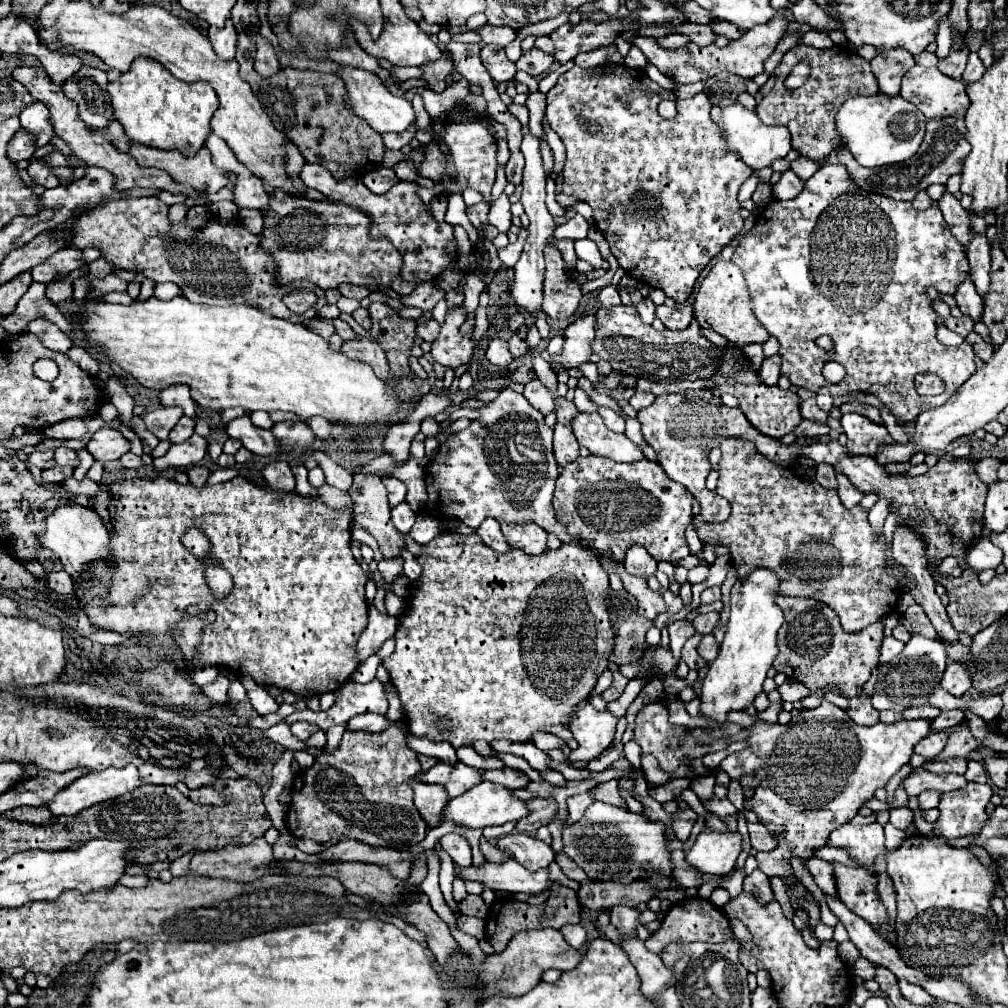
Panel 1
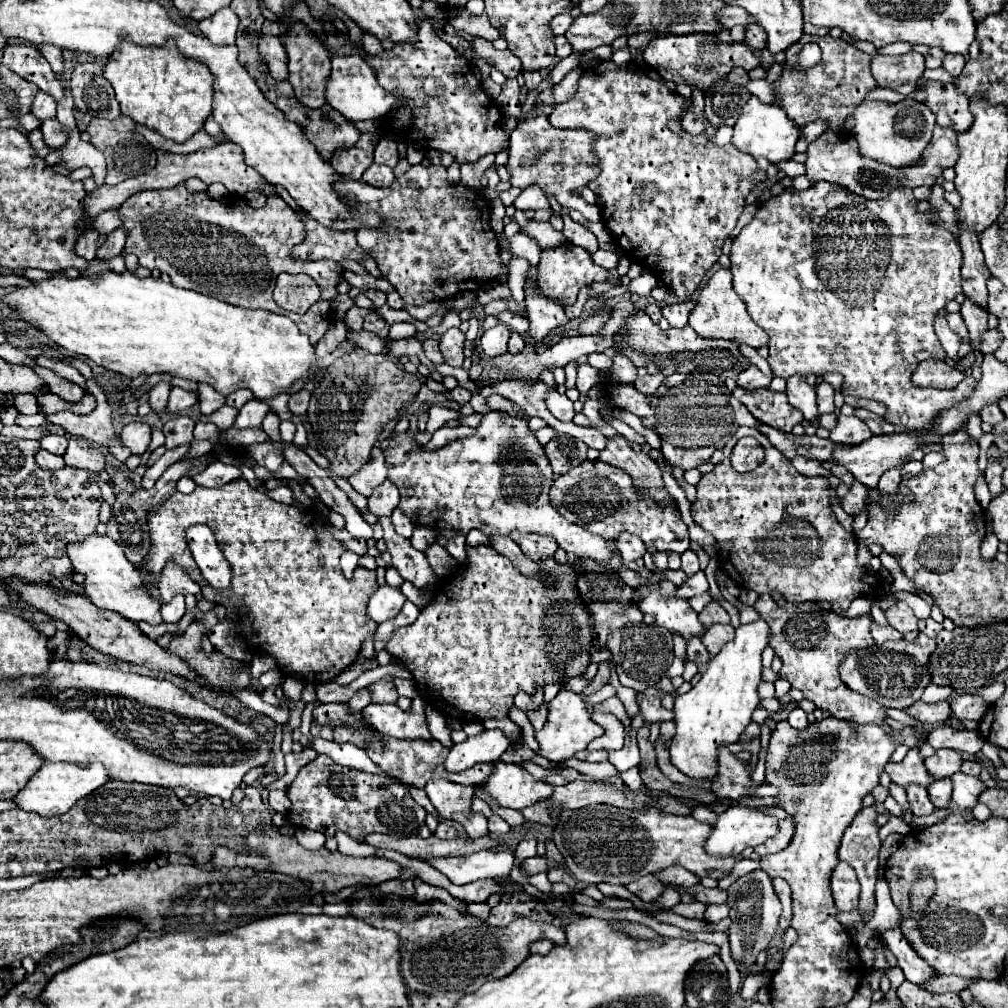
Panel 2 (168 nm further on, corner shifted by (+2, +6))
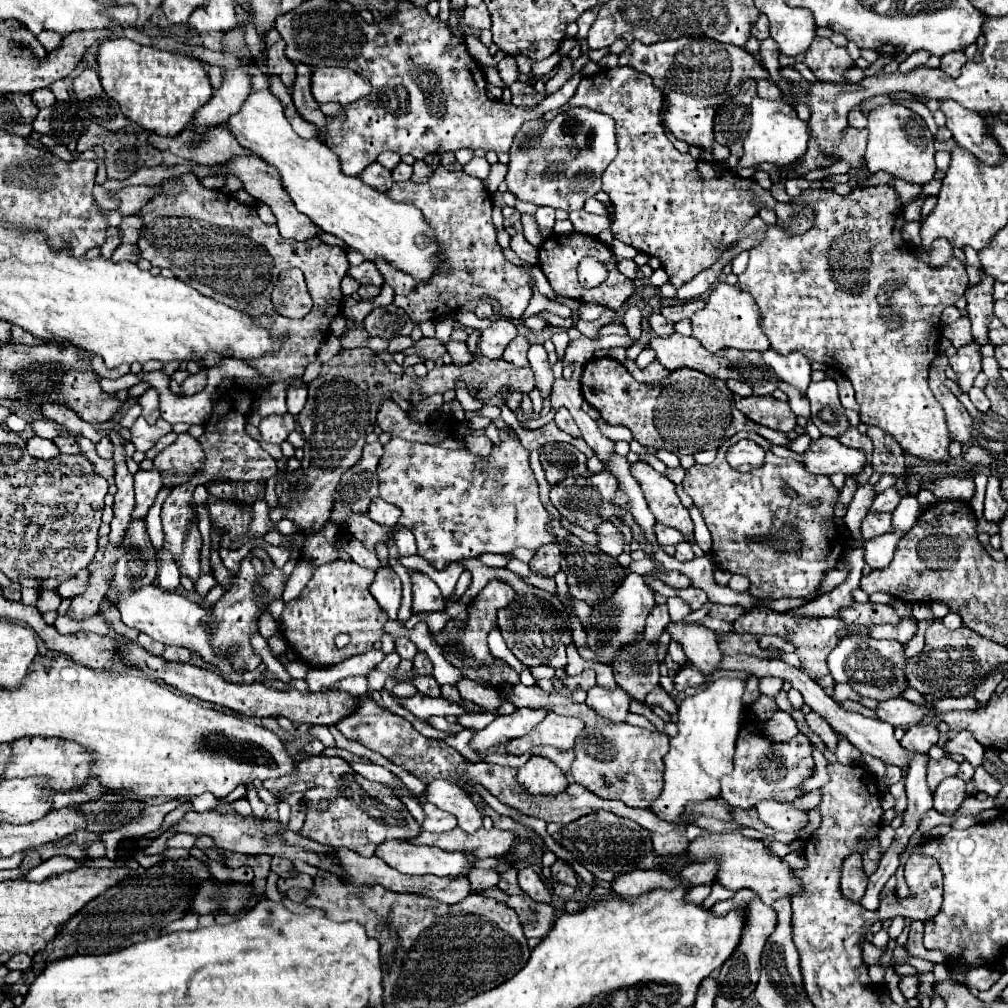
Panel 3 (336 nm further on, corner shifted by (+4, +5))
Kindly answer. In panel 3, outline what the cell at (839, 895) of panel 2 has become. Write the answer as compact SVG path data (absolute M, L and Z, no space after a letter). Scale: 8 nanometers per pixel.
M851 854L849 858L845 858L843 870L841 870L841 892L845 894L845 898L859 902L865 894L867 880L869 876L863 870L861 854Z

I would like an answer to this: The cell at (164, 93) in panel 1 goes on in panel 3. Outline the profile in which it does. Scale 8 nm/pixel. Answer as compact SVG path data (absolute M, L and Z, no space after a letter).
M125 36L107 38L99 44L97 66L105 92L119 102L123 114L131 122L161 136L175 136L187 128L195 112L213 96L203 62L193 56L135 44Z

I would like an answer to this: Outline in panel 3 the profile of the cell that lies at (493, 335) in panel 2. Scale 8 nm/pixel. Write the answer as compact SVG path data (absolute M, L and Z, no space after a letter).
M495 318L489 328L481 332L479 338L479 352L491 360L497 360L503 356L503 350L507 344L517 336L517 328L511 320Z

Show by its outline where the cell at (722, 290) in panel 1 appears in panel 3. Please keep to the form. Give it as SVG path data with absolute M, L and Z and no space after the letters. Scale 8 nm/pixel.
M719 284L711 292L705 308L701 312L693 314L691 322L693 322L693 338L697 338L709 352L717 352L723 348L763 352L763 350L771 348L769 338L763 332L761 312L759 312L755 300L747 292L739 290L737 286Z

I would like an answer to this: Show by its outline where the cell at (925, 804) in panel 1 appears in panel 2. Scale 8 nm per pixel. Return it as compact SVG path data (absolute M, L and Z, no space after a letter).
M937 779L927 787L929 799L935 807L947 807L947 801L951 799L951 779Z

